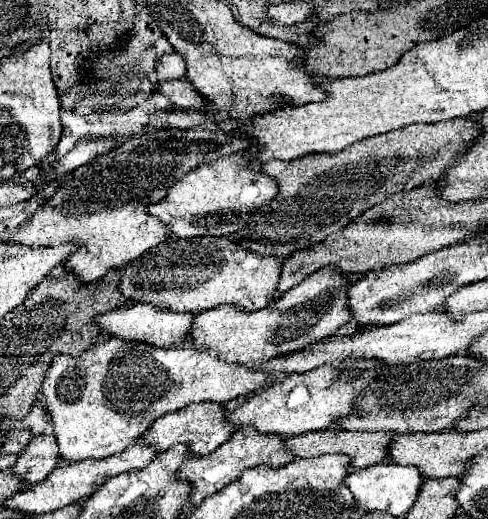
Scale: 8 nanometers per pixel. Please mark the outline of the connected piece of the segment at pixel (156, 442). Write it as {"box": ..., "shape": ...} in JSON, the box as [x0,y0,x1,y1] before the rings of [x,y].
{"box":[141,403,235,457],"shape":[[[195,403],[195,405],[189,405],[187,409],[159,417],[159,421],[155,421],[155,425],[147,427],[147,433],[143,433],[141,441],[145,445],[151,445],[159,453],[169,449],[171,445],[187,443],[189,457],[205,457],[205,455],[211,455],[223,441],[227,441],[233,431],[235,431],[235,427],[231,423],[227,423],[225,407],[221,403]]]}

